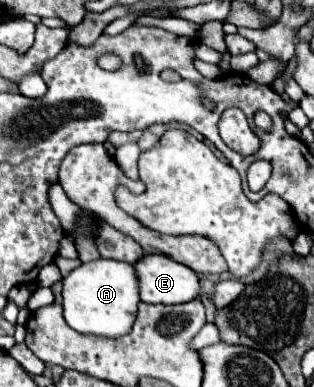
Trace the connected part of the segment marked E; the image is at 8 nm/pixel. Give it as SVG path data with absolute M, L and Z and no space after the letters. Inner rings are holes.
M146 254L136 262L140 298L146 304L184 304L200 298L200 278L188 266L162 254Z

